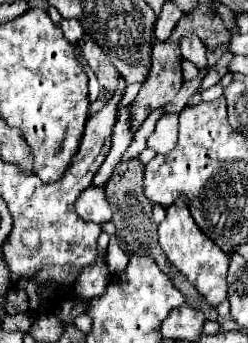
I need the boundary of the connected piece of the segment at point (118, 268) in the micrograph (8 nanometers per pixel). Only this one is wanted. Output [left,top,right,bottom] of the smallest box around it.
[108,236,128,274]

